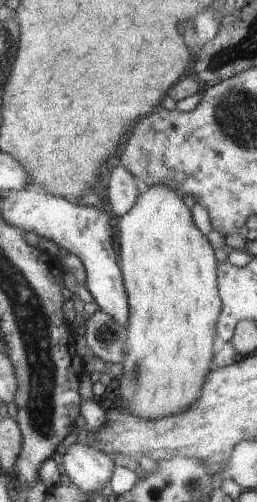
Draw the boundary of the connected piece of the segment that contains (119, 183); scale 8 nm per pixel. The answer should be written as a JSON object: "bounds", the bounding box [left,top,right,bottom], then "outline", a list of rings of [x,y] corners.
{"bounds":[108,165,139,217],"outline":[[[122,165],[115,167],[108,183],[108,201],[113,211],[119,217],[128,213],[139,195],[134,176]]]}

